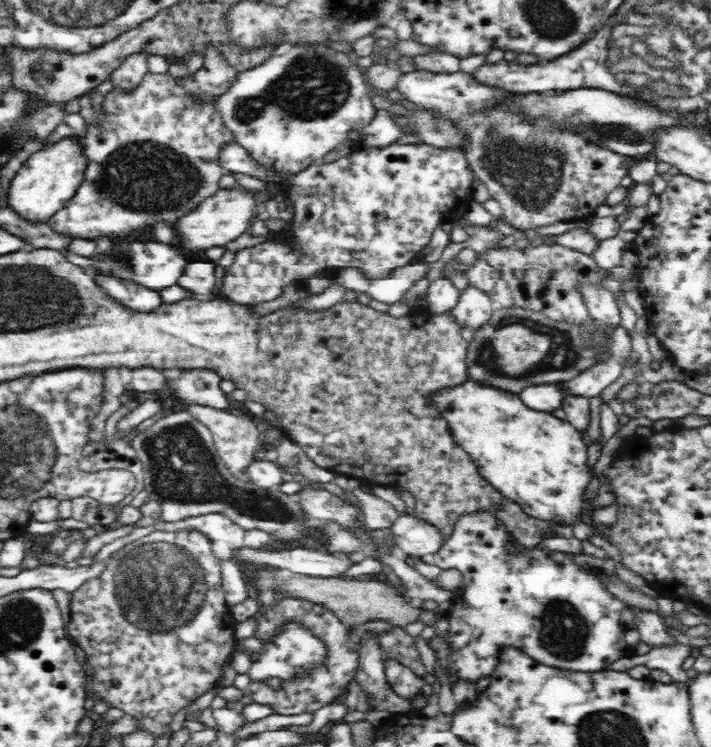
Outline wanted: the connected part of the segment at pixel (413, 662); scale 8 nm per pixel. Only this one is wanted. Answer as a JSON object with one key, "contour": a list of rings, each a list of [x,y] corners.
{"contour":[[[394,626],[393,629],[380,635],[380,645],[384,651],[383,659],[394,657],[403,666],[410,668],[414,675],[420,679],[428,675],[428,670],[420,661],[418,650],[413,636],[408,634],[402,627]]]}

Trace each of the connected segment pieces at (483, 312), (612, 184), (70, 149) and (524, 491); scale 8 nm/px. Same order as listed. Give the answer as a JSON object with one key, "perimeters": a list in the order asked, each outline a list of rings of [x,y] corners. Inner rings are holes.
{"perimeters":[[[[468,284],[464,290],[460,289],[460,292],[458,303],[453,308],[457,323],[461,327],[467,325],[472,329],[486,324],[494,308],[494,303],[488,294],[476,289],[472,284]]],[[[416,70],[403,74],[396,88],[403,98],[434,113],[437,120],[448,121],[460,131],[458,150],[465,155],[468,167],[474,177],[488,188],[490,197],[500,203],[506,222],[516,229],[538,229],[566,223],[585,221],[595,215],[596,208],[606,203],[608,195],[629,176],[630,167],[626,156],[608,150],[598,139],[591,138],[586,131],[576,129],[576,124],[557,122],[546,114],[529,118],[519,106],[520,93],[504,90],[480,82],[473,73],[433,73]]],[[[64,137],[50,146],[44,146],[40,152],[30,155],[22,169],[10,180],[6,191],[8,207],[29,225],[48,224],[50,218],[77,193],[77,188],[84,179],[86,162],[80,145],[76,145],[73,137]]],[[[470,379],[455,389],[444,389],[438,396],[434,396],[434,401],[435,406],[443,411],[456,443],[467,451],[480,476],[484,477],[504,500],[514,500],[528,516],[541,521],[572,528],[575,524],[591,522],[594,502],[584,500],[584,492],[592,480],[588,466],[588,447],[583,434],[566,419],[528,408],[516,393],[480,385]]]]}

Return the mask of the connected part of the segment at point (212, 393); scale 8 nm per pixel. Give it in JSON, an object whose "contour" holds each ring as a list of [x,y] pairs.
{"contour":[[[208,368],[183,369],[180,377],[167,382],[167,387],[186,403],[198,402],[216,410],[241,412],[242,409],[221,390],[222,380],[217,372]]]}

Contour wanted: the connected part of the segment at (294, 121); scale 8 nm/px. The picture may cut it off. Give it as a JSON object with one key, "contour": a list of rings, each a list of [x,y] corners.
{"contour":[[[304,42],[304,46],[296,46],[294,43],[269,56],[262,64],[239,72],[234,86],[220,98],[219,110],[227,127],[235,134],[235,142],[243,146],[254,161],[268,169],[296,175],[321,162],[324,155],[349,141],[347,134],[350,131],[358,131],[372,120],[376,108],[360,76],[360,70],[348,55],[332,48],[332,45]]]}

